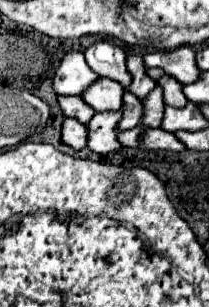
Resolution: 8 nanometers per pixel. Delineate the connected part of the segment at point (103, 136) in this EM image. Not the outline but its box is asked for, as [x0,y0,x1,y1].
[88,112,124,154]

